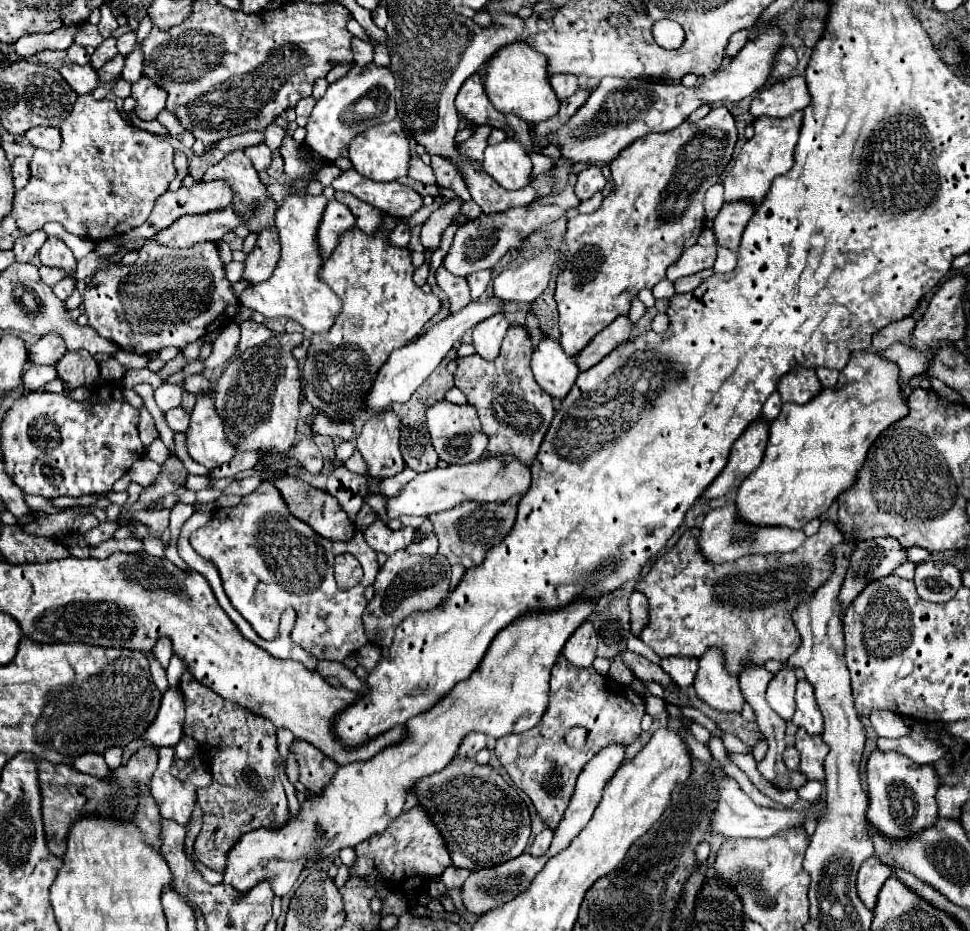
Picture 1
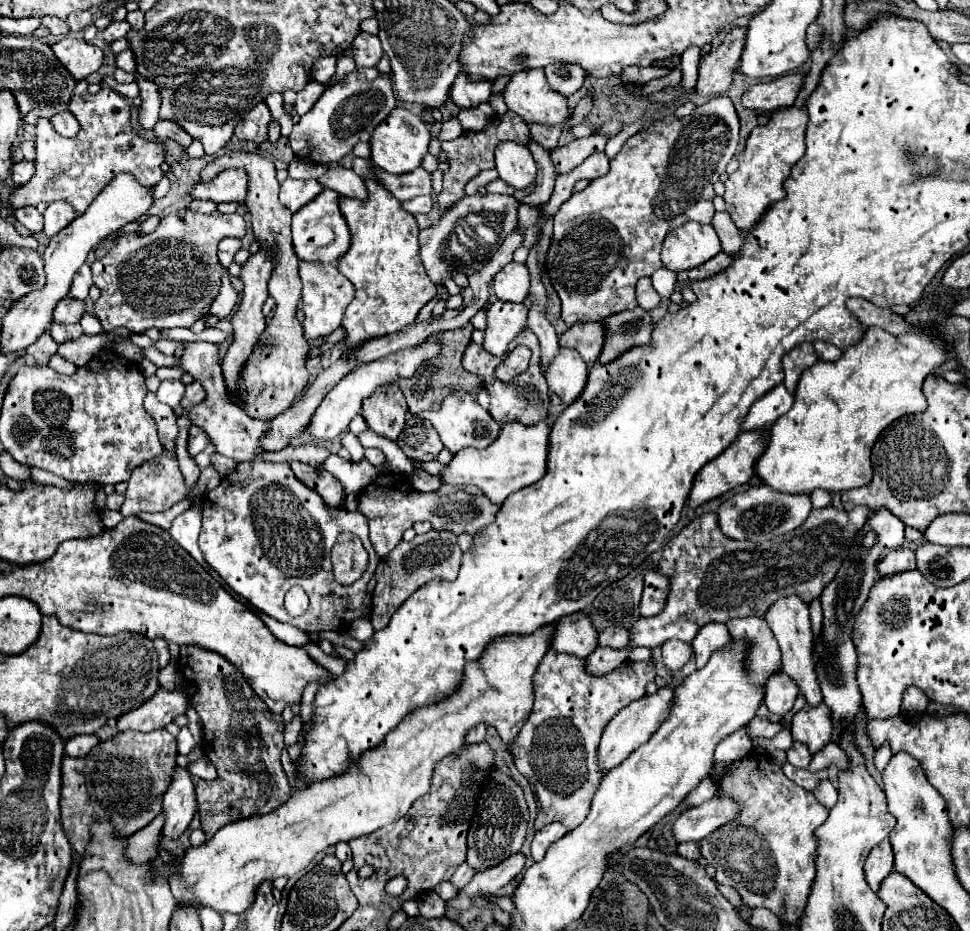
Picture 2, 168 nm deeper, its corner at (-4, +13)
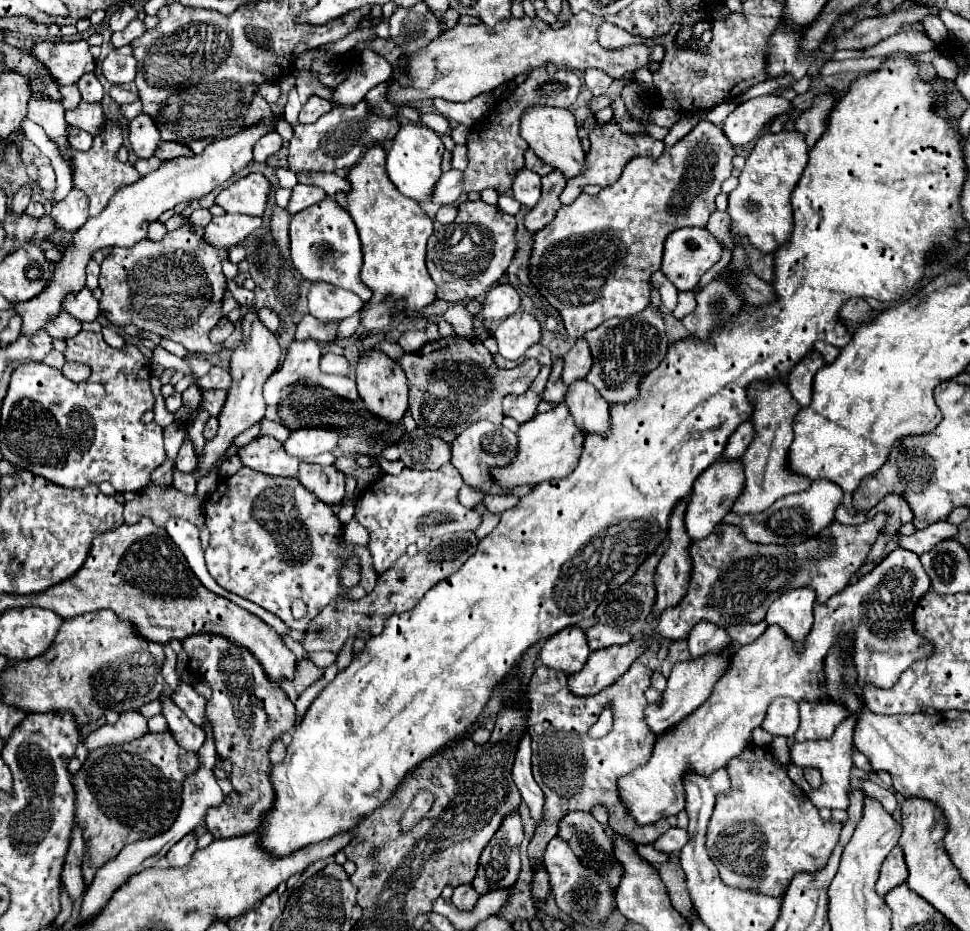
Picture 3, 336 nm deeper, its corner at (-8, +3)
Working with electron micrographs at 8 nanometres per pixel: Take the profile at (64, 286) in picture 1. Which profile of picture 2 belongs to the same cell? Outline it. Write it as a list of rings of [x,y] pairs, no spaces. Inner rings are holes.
[[[83,264],[79,268],[79,272],[75,274],[73,278],[73,284],[71,284],[71,296],[79,296],[79,298],[87,298],[87,292],[89,288],[93,286],[93,280],[91,280],[91,268],[87,264]]]

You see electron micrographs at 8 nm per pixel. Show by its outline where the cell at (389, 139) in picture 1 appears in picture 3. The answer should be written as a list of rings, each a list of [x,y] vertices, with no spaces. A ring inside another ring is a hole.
[[[411,122],[403,124],[401,130],[397,132],[397,136],[393,138],[391,150],[387,152],[387,174],[401,194],[405,194],[407,198],[413,198],[417,202],[429,202],[431,190],[441,176],[443,152],[445,152],[445,148],[443,148],[443,142],[437,132],[433,132],[431,128],[427,128],[423,124],[421,126],[411,124]]]

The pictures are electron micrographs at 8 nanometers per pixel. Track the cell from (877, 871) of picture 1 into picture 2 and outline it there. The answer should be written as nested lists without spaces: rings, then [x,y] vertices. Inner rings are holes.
[[[883,840],[881,844],[877,844],[865,864],[865,876],[867,876],[867,884],[871,886],[873,892],[879,890],[879,884],[893,872],[893,848],[889,840]]]

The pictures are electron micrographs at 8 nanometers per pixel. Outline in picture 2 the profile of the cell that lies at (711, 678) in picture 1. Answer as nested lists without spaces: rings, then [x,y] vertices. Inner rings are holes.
[[[707,624],[707,626],[703,626],[691,642],[697,668],[703,668],[707,664],[707,660],[711,658],[711,650],[719,650],[727,642],[731,642],[731,634],[727,632],[725,624]]]

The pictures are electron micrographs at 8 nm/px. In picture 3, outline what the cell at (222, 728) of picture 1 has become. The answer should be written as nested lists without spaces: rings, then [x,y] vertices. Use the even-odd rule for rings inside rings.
[[[195,634],[183,640],[183,650],[189,656],[189,672],[201,676],[213,690],[205,714],[213,728],[219,758],[231,760],[229,780],[233,792],[225,796],[221,806],[207,810],[205,826],[215,840],[251,834],[259,828],[259,818],[271,810],[271,802],[275,802],[275,790],[267,780],[267,772],[271,772],[269,748],[295,728],[295,706],[279,686],[267,680],[261,664],[233,642],[221,636]]]

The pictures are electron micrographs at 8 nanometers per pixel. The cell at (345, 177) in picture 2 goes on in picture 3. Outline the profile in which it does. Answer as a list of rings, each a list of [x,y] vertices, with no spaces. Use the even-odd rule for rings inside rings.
[[[315,172],[315,174],[297,174],[301,184],[307,186],[319,186],[327,192],[327,196],[335,196],[339,192],[349,192],[351,186],[347,178],[341,178],[337,174],[325,174],[325,172]]]

